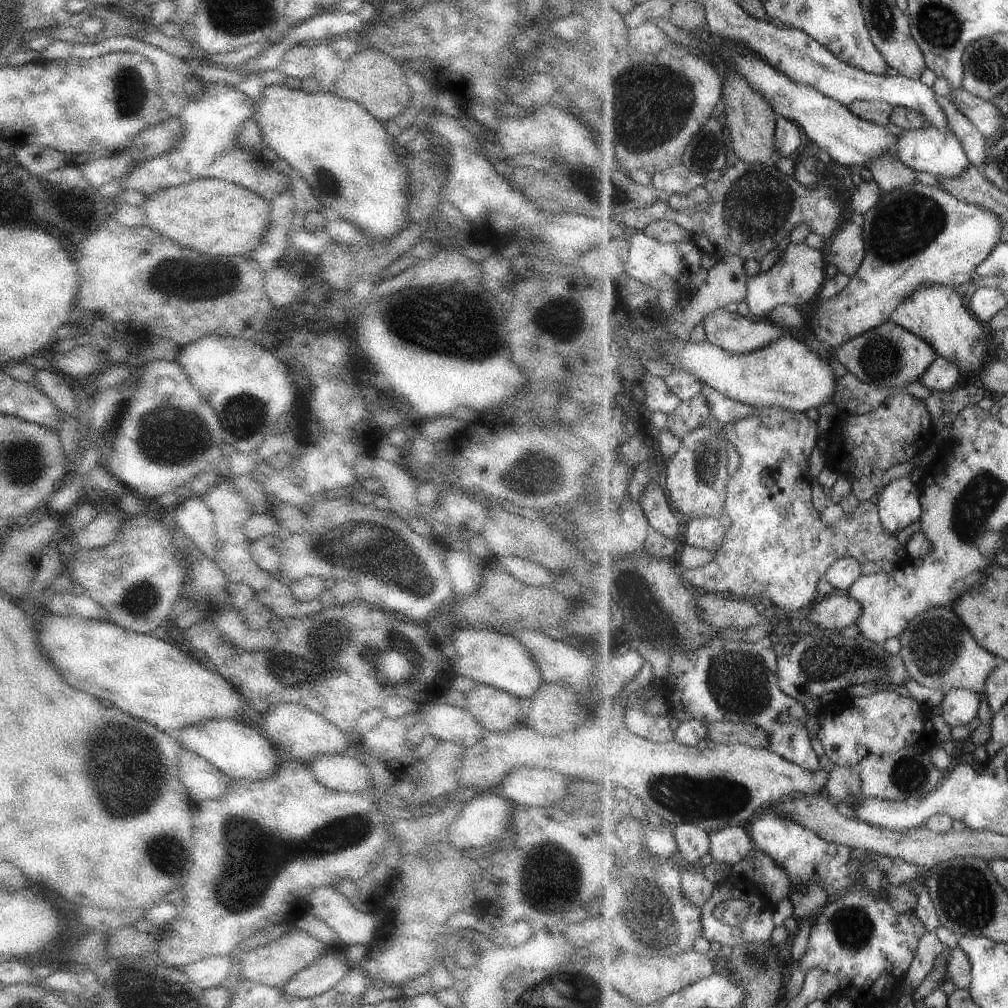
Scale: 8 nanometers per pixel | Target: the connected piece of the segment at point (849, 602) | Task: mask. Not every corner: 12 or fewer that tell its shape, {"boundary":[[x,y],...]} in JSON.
{"boundary":[[848,592],[815,602],[809,620],[840,631],[856,625],[862,602]]}

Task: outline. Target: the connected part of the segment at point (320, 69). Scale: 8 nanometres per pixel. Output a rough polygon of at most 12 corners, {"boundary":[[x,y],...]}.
{"boundary":[[332,40],[313,47],[315,78],[323,91],[334,90],[344,62]]}

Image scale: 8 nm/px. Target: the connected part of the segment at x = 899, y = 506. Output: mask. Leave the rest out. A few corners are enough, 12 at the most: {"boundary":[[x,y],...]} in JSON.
{"boundary":[[910,476],[885,487],[884,528],[898,534],[921,520],[919,483]]}

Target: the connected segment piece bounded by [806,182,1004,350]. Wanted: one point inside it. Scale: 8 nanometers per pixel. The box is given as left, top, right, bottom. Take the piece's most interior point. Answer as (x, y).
(918, 235)

